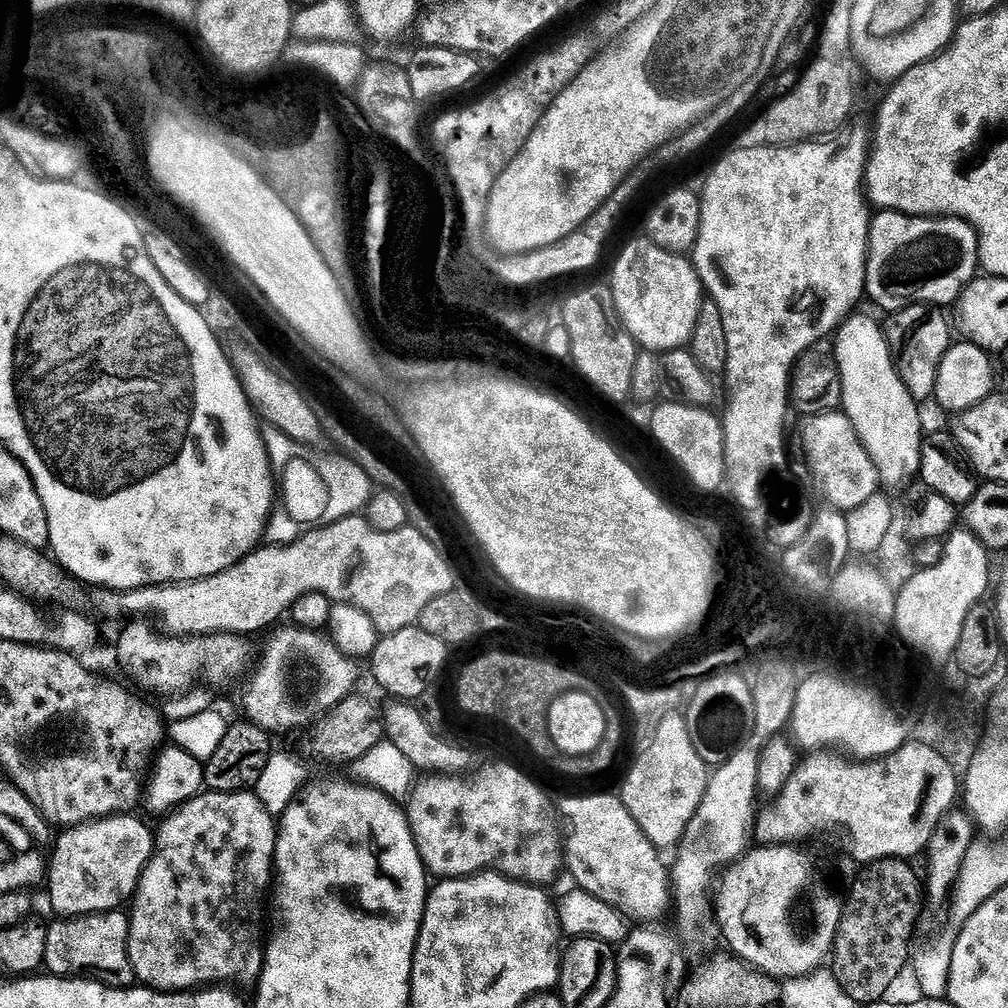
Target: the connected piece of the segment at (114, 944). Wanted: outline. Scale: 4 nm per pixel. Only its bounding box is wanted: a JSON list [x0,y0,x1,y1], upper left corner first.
[44,911,137,988]

